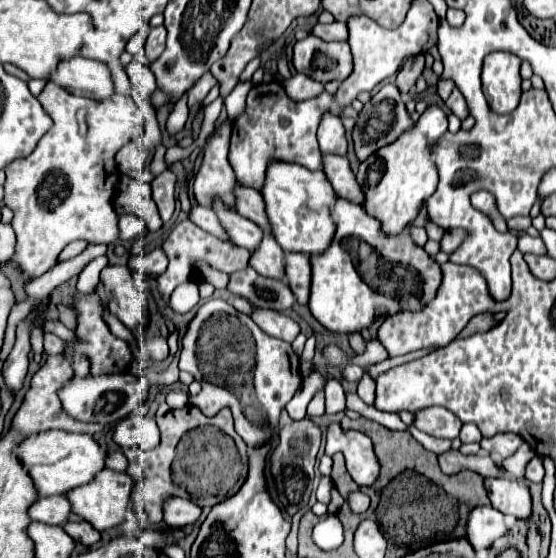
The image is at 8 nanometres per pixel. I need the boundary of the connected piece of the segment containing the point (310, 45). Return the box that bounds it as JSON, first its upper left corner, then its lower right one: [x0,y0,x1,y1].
[293,37,353,83]

